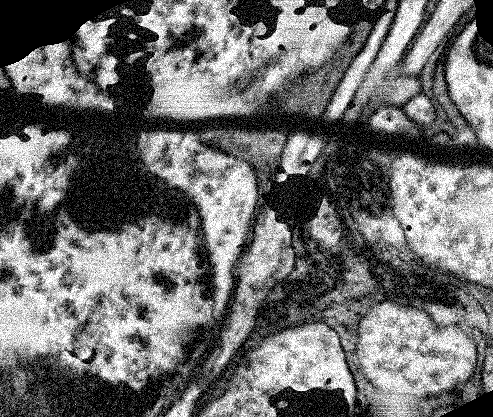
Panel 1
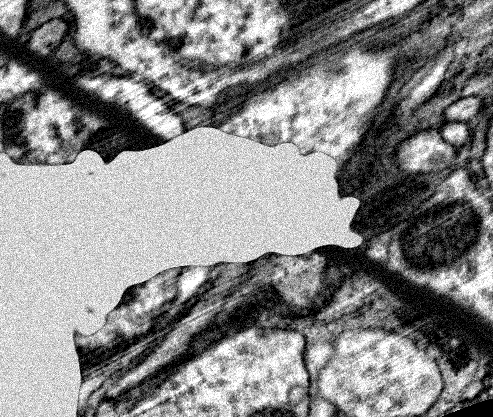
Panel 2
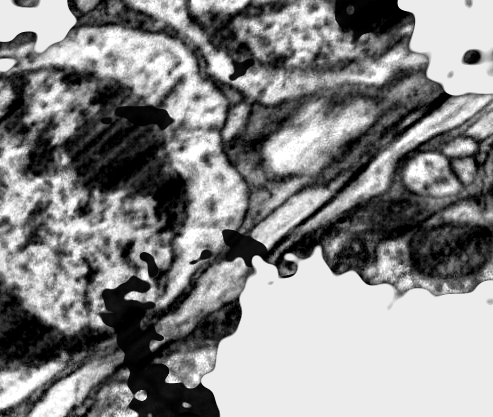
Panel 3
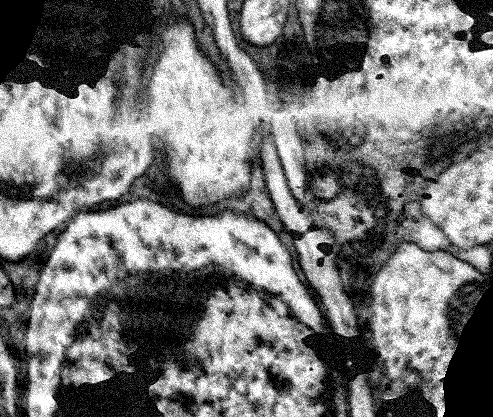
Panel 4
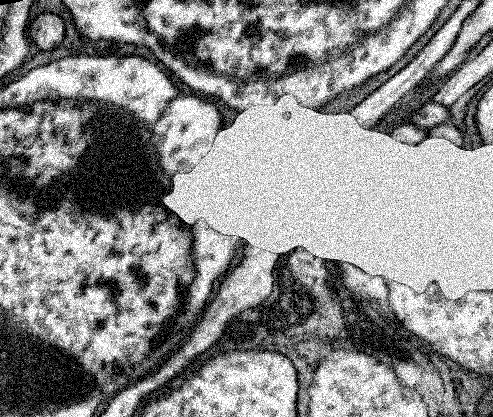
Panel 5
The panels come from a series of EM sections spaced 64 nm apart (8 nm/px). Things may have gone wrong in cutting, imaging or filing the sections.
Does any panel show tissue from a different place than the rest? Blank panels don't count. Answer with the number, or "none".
none

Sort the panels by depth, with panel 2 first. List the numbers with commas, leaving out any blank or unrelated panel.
2, 4, 3, 1, 5

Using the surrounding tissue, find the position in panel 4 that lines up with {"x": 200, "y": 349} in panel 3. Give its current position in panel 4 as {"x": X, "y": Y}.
{"x": 374, "y": 295}

